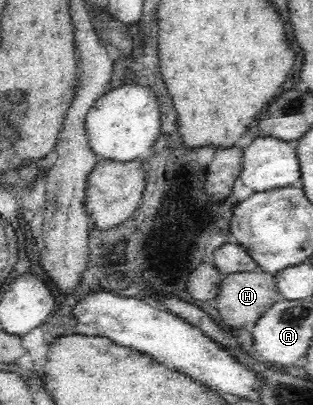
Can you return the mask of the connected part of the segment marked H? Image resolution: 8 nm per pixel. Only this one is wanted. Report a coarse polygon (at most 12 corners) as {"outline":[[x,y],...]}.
{"outline":[[261,269],[226,274],[214,299],[232,330],[281,298]]}

